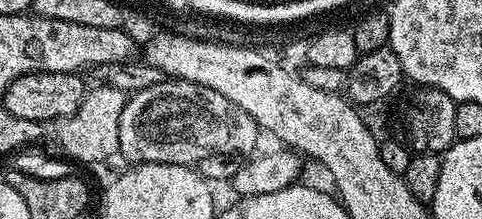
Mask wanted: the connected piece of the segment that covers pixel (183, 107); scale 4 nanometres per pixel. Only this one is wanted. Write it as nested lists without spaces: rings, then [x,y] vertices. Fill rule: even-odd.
[[[172,78],[132,93],[119,118],[120,155],[133,164],[189,164],[204,156],[241,158],[244,152],[252,153],[259,129],[251,114],[236,110],[217,112],[217,104],[215,90]]]

